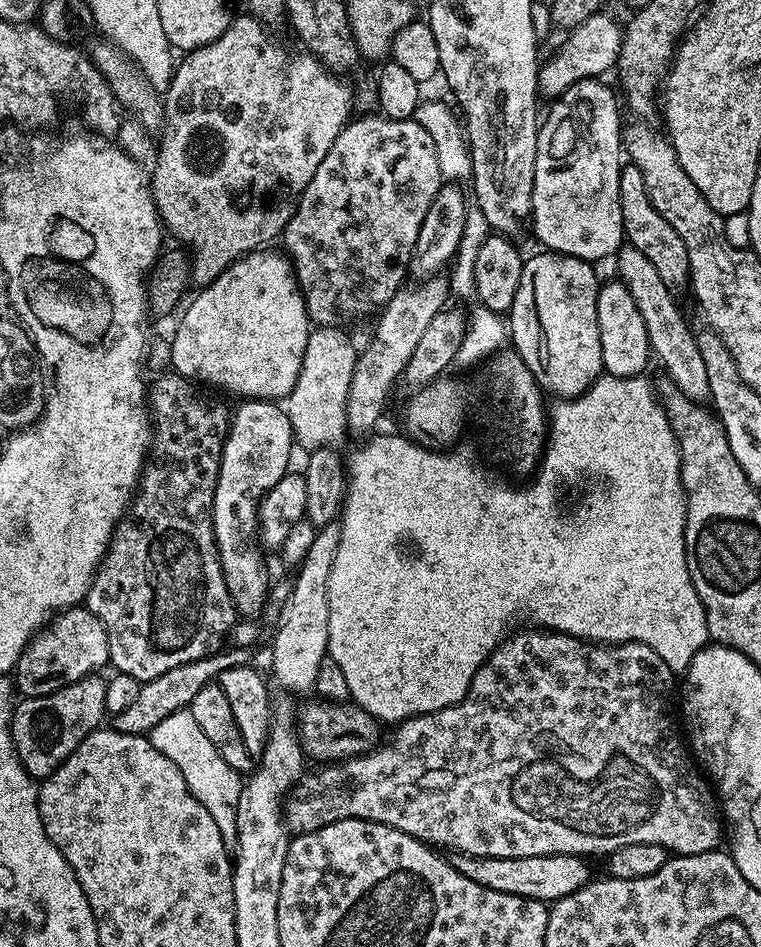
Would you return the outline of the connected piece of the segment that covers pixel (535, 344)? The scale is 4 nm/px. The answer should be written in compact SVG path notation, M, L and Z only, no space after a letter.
M540 250L537 256L524 261L522 278L518 282L518 294L514 294L510 313L510 344L526 362L530 374L545 393L553 392L556 398L580 396L604 372L602 362L602 338L598 338L598 294L601 281L591 263L582 258L567 256L561 252Z

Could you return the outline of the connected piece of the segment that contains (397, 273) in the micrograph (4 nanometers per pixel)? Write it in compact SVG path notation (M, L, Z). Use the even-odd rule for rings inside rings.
M364 114L361 120L353 119L345 124L338 134L334 146L330 146L330 154L322 158L322 166L314 170L314 178L299 193L296 204L296 213L288 216L288 225L282 233L283 251L289 260L292 261L292 270L296 273L296 282L300 286L300 293L304 296L304 305L308 308L308 318L313 325L325 328L340 328L351 320L360 320L363 316L379 313L385 304L394 298L394 294L400 291L409 275L408 264L412 261L414 242L418 242L418 230L422 230L422 220L426 218L426 212L436 201L438 190L442 186L442 177L438 170L438 153L434 151L434 141L430 134L422 130L422 126L416 119L411 120L390 120L380 114Z

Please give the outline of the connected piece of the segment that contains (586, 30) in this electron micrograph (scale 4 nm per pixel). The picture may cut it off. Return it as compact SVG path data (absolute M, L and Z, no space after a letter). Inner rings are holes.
M607 11L595 12L586 22L582 22L577 28L571 29L568 36L560 44L560 49L549 58L548 61L539 65L536 82L541 97L552 96L558 98L572 84L589 78L600 78L617 67L620 58L620 47L624 33L621 21L614 17L607 16Z

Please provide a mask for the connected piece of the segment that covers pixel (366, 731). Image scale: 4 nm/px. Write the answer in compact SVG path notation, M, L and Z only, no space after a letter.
M323 698L313 699L313 704L308 704L298 712L298 735L300 744L304 747L305 753L320 762L343 762L352 759L353 756L365 756L381 743L380 728L381 721L375 720L369 712L362 710L354 702L333 702Z

